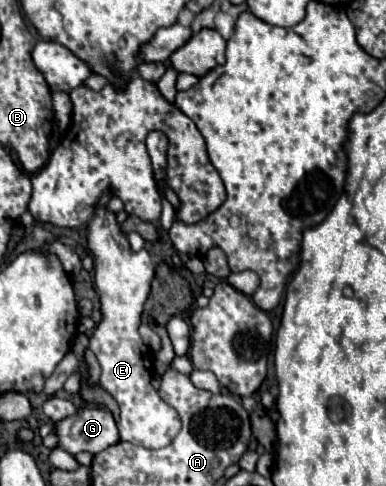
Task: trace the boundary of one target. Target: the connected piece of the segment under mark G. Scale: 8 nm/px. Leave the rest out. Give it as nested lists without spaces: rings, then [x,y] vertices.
[[[80,408],[76,414],[56,422],[58,446],[70,454],[102,452],[118,442],[116,422],[106,408]]]

